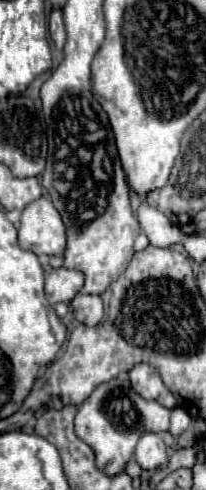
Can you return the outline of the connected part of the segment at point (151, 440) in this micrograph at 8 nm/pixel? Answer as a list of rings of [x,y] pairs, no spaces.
[[[141,433],[135,447],[135,461],[141,465],[143,471],[153,471],[167,465],[167,447],[159,433]]]

